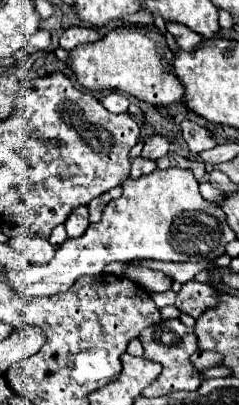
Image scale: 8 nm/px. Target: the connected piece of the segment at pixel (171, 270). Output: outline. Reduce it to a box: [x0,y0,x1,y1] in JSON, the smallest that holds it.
[130,262,214,284]

